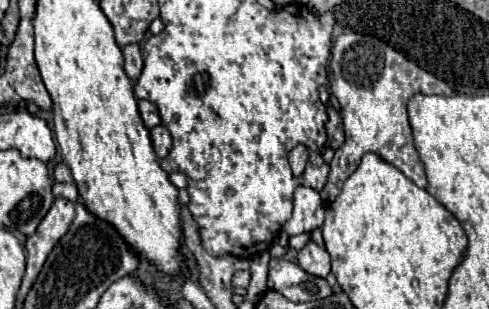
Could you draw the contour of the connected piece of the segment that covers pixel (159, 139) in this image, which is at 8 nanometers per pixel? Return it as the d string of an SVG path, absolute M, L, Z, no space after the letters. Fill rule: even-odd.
M158 126L158 128L150 130L150 138L152 138L152 146L154 146L154 152L158 154L158 158L164 158L168 154L168 150L172 148L170 132L164 126Z

